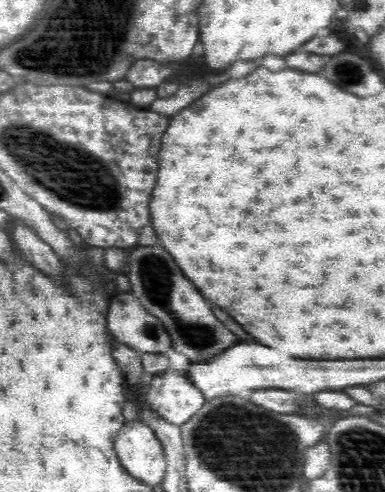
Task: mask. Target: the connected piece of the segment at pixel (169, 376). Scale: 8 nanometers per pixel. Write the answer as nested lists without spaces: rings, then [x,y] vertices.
[[[164,370],[150,376],[145,401],[160,418],[182,426],[207,401],[186,370]]]

